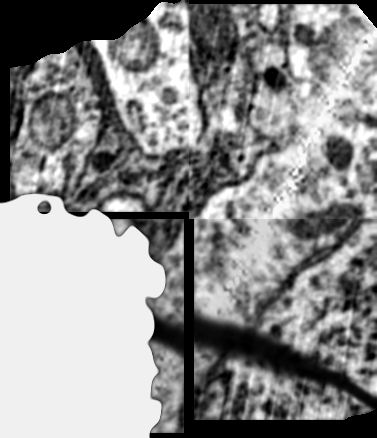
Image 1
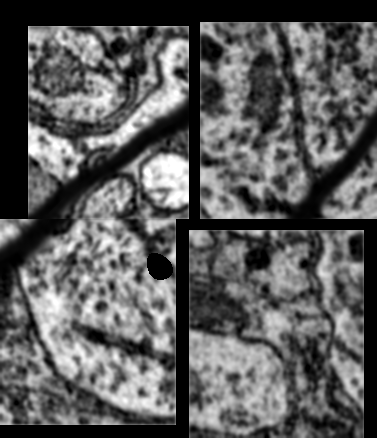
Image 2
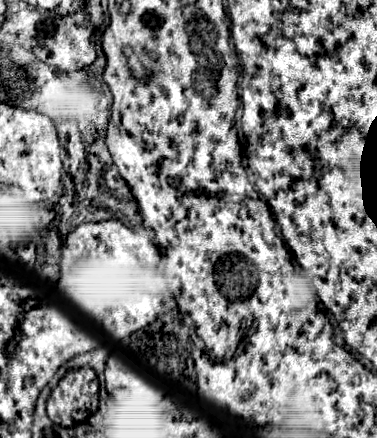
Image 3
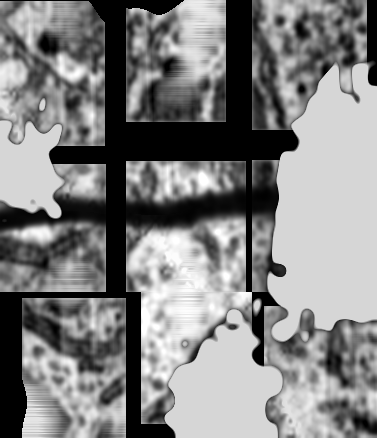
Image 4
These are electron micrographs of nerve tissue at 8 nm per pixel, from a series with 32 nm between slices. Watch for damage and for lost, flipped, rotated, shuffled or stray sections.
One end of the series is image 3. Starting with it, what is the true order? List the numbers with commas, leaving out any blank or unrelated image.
3, 2, 1, 4

